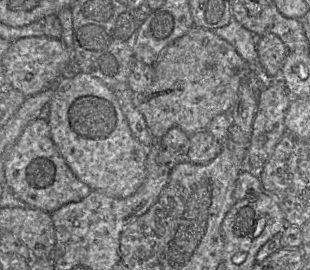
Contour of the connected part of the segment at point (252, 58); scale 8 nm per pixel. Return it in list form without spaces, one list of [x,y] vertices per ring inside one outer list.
[[[234,18],[231,19],[231,21],[229,22],[228,25],[226,25],[224,27],[213,29],[212,31],[216,35],[221,37],[222,39],[226,40],[228,43],[230,43],[235,48],[235,50],[249,64],[251,71],[256,75],[256,77],[263,80],[263,87],[266,86],[271,80],[279,79],[279,78],[269,78],[266,75],[266,73],[259,61],[259,56],[258,56],[256,47],[257,47],[257,43],[261,36],[244,28]]]

